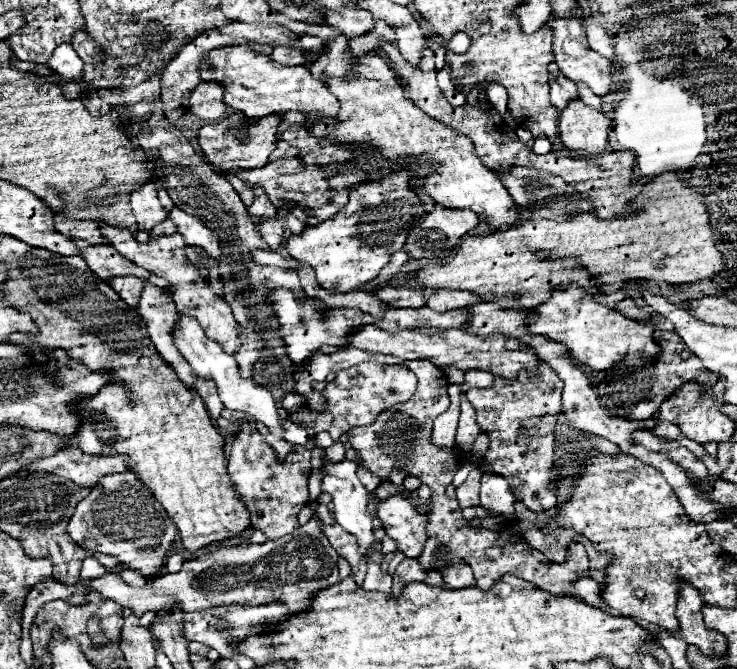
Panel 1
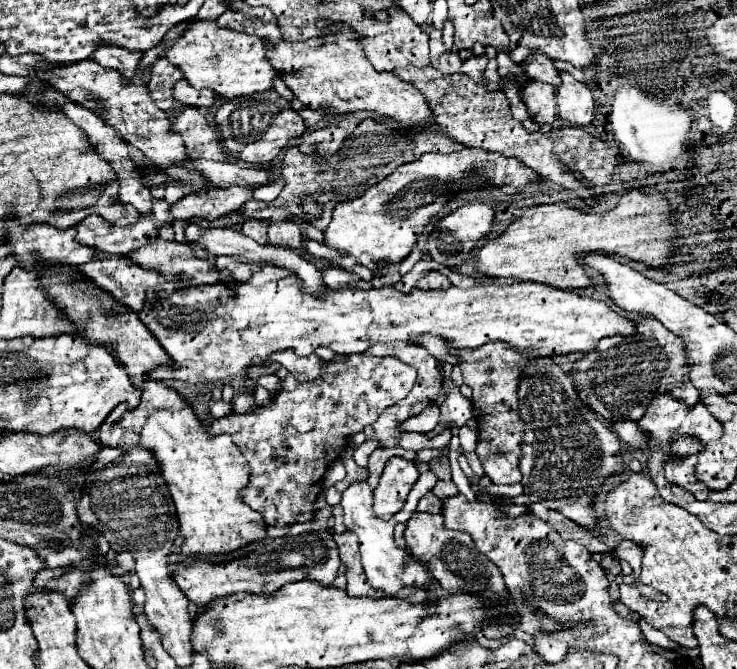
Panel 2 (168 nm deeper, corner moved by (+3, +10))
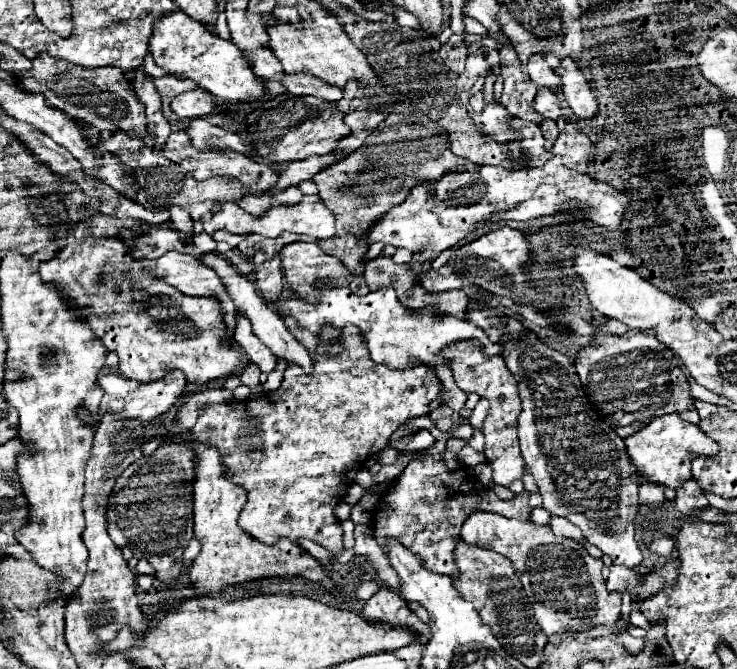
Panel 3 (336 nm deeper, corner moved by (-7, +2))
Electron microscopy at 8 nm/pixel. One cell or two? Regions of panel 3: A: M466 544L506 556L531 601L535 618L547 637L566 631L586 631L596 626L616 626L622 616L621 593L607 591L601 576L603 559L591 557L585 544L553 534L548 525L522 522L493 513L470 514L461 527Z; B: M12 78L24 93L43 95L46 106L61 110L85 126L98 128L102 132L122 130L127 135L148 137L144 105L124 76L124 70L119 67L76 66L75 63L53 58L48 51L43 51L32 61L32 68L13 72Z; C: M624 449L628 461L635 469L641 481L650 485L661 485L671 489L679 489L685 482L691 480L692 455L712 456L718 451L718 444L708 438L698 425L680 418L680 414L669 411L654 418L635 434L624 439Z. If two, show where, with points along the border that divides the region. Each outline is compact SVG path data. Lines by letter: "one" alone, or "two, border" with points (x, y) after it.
A: one
B: one
C: one

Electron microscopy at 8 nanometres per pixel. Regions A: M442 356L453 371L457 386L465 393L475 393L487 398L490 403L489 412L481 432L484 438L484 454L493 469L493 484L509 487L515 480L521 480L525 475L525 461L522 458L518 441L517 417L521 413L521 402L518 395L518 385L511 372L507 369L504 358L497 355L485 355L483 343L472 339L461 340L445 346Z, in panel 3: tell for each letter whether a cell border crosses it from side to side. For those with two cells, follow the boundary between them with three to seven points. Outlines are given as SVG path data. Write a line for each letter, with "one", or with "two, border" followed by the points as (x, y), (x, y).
A: one

